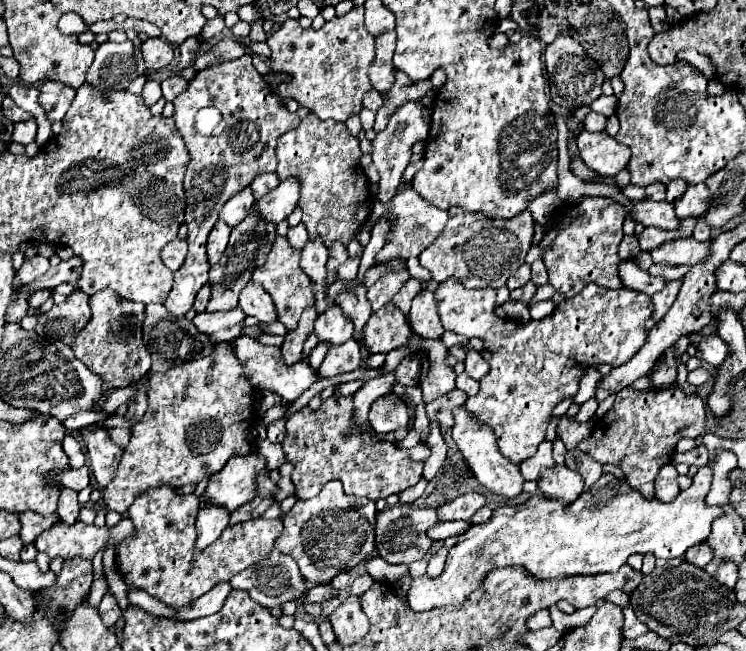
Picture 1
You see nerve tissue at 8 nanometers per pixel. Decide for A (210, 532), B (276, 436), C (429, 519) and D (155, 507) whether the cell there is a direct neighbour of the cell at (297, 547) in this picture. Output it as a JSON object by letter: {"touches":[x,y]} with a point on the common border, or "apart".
{"A":"apart","B":"apart","C":{"touches":[374,534]},"D":{"touches":[280,534]}}

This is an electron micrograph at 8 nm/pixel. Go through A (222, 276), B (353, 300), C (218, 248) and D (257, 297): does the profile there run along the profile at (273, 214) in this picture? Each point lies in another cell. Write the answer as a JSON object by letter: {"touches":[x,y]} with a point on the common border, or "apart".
{"A":{"touches":[262,218]},"B":"apart","C":"apart","D":"apart"}

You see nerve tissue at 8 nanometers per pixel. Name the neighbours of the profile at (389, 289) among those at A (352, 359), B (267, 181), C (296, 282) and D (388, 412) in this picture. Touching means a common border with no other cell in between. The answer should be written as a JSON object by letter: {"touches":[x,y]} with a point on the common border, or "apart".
{"A":"apart","B":"apart","C":"apart","D":"apart"}

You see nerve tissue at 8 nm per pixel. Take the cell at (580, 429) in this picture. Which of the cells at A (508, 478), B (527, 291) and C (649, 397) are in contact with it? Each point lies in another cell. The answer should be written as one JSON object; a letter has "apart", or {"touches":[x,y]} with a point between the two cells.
{"A":"apart","B":"apart","C":{"touches":[588,434]}}

